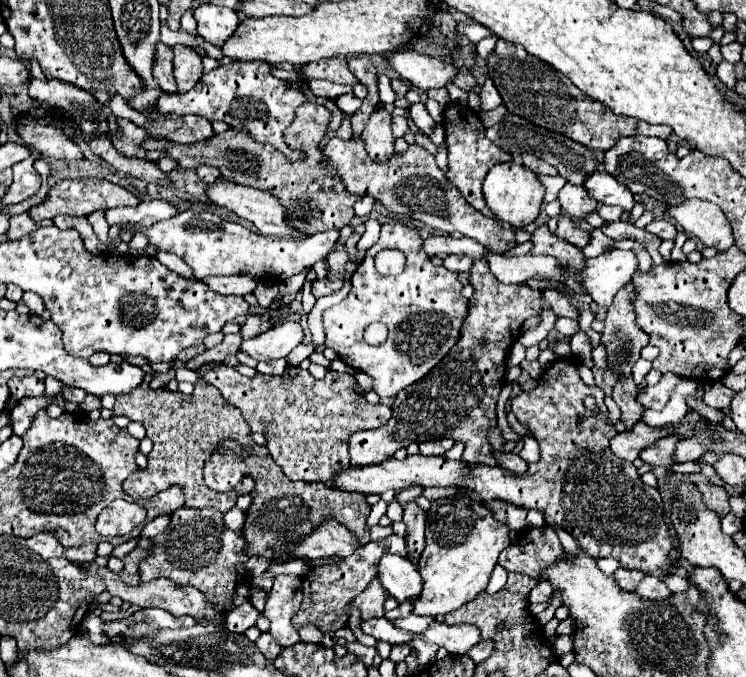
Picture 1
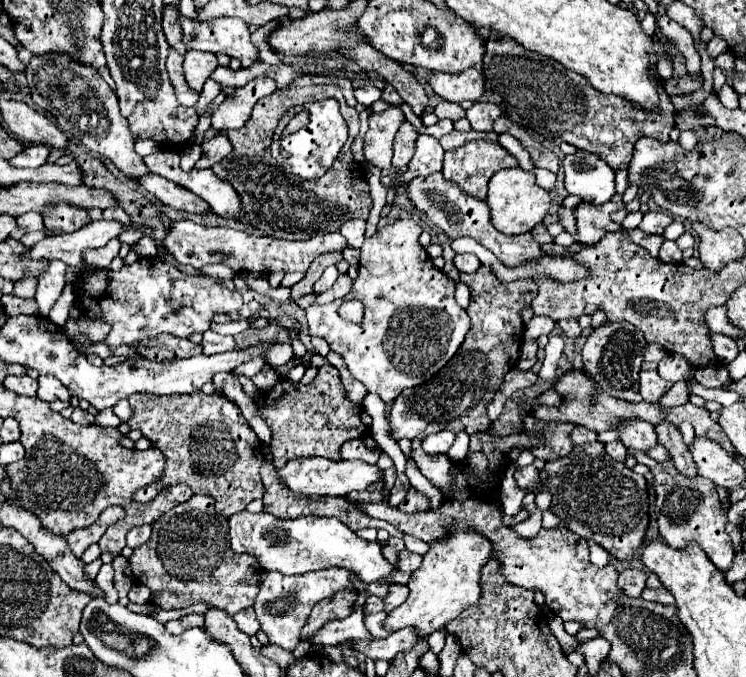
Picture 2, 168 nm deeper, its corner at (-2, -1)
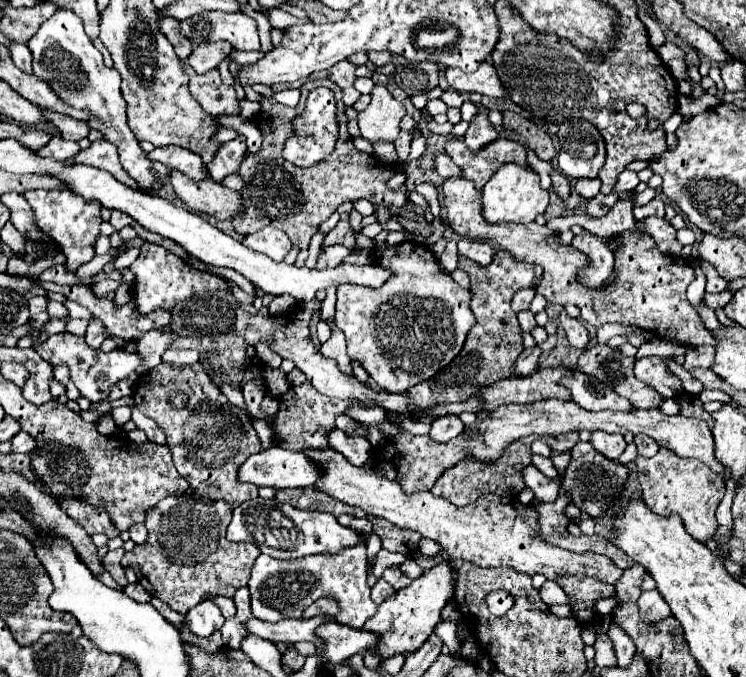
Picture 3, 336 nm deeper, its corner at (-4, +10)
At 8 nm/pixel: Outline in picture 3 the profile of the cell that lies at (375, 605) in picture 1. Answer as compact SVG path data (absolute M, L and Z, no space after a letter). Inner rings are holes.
M378 579L376 581L376 585L372 587L372 601L376 603L376 605L380 605L386 597L390 597L394 593L394 589L392 589L392 585L388 585L384 579Z

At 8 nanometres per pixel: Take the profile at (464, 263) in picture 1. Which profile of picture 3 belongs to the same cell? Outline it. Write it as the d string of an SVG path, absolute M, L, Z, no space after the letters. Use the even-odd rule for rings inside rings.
M460 239L458 241L458 253L476 261L478 265L490 265L494 255L498 253L498 247L488 241L476 241L476 239Z

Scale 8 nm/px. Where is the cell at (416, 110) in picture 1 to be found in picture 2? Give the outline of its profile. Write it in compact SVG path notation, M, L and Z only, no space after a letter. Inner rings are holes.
M418 136L416 140L416 152L408 164L406 174L400 178L404 184L412 180L414 176L420 174L434 174L442 170L442 158L444 158L444 148L440 146L438 138L434 136Z

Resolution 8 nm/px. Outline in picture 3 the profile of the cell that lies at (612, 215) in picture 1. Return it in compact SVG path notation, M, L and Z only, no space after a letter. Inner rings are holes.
M618 201L608 215L600 217L592 225L592 233L600 237L618 237L626 231L638 231L642 233L642 227L638 227L638 221L632 215L634 203L632 201Z

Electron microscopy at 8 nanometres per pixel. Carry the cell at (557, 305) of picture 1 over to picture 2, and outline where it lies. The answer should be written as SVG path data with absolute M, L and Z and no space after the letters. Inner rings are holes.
M560 320L558 326L560 326L560 328L564 330L564 334L570 336L570 338L580 336L580 332L582 332L582 328L578 326L578 320Z

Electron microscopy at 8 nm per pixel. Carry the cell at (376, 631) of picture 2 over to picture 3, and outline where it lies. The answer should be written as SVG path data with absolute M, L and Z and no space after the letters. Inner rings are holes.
M366 543L344 549L344 553L318 553L312 557L300 557L296 561L278 561L268 555L260 555L252 567L248 581L252 613L260 621L300 619L302 611L320 597L330 597L340 605L340 623L352 629L362 629L366 619L376 613L376 603L370 599L370 585L366 581Z

